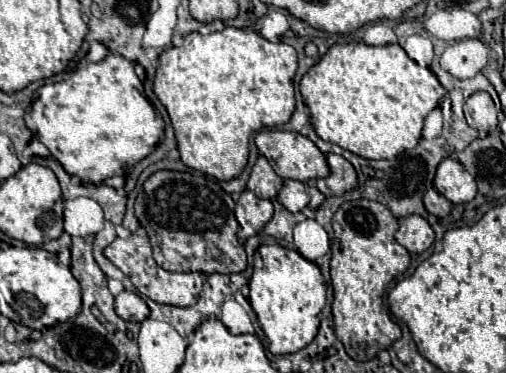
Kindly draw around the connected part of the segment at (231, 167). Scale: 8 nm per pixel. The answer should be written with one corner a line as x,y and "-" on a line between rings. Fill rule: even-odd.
225,26
221,32
211,32
211,34
199,34
199,32
191,32
183,38
181,46
173,46
165,52
161,52
159,56
159,66
157,66
157,74
155,74
155,84
153,90
157,94
157,98
161,100
161,104
167,108
169,118
173,122
175,128
175,138
177,138
177,146
181,152
181,160
185,166
195,168
207,176
213,176
217,180
231,180
235,176
239,176
247,164
249,158
249,138
259,132
261,128
273,128
273,126
283,126
289,122
293,110
295,110
295,92
293,92
293,76
297,72
297,52
293,46
285,44
285,42
269,42
265,40
259,32
253,30
243,30
243,28
233,28
233,26

